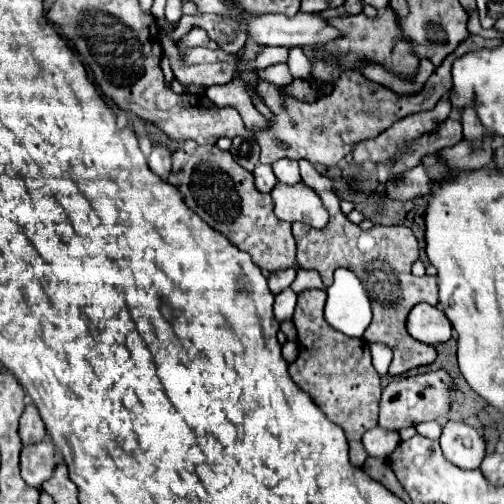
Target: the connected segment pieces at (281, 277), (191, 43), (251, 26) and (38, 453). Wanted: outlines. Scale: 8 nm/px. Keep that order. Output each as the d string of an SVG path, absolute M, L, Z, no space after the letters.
M288 267L288 269L284 269L284 271L272 273L272 275L268 277L270 291L272 291L274 295L278 295L280 291L284 291L284 289L290 287L290 283L294 281L294 277L296 277L296 269L294 269L294 267Z
M192 29L184 39L176 43L178 47L208 47L208 49L218 49L218 45L206 35L204 29Z
M296 13L294 17L286 15L250 15L248 17L248 35L260 45L284 45L284 47L304 47L304 45L326 45L340 37L340 31L328 23L328 19L318 13Z
M40 441L36 445L22 447L20 455L20 469L22 479L32 485L40 487L46 479L52 477L56 469L56 447L52 441Z

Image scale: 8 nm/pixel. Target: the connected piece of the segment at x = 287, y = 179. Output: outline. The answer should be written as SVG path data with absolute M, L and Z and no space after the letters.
M280 159L272 165L278 181L282 183L298 183L302 181L300 179L300 169L298 169L298 161L292 161L292 159Z

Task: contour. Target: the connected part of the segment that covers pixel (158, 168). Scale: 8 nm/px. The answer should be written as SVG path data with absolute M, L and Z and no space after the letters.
M156 143L156 145L152 145L152 153L148 157L148 165L158 177L166 179L168 173L170 173L170 157L172 157L170 149L166 145Z

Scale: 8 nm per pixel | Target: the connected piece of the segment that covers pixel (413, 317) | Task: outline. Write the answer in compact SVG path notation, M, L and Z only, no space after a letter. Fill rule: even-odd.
M418 303L408 315L408 333L422 343L438 345L452 339L452 325L440 309Z

